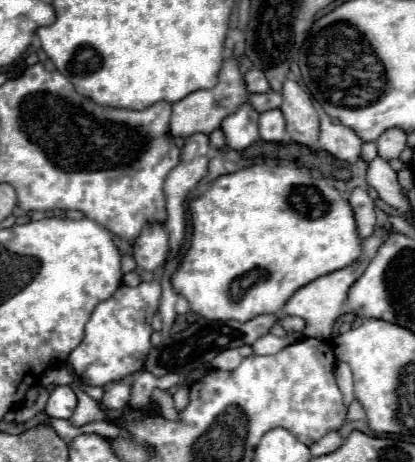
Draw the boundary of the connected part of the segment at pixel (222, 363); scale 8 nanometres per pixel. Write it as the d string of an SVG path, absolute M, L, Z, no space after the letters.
M244 345L244 347L238 347L238 349L226 349L226 351L222 351L222 353L218 353L218 357L214 357L214 361L212 361L212 367L216 367L216 369L236 369L240 363L242 363L242 359L244 357L248 357L248 355L252 355L254 351L252 351L252 347L248 347L248 345Z

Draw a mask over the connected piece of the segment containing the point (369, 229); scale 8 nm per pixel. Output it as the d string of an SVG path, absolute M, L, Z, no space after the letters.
M356 187L350 193L348 201L350 201L352 209L354 209L354 217L356 217L356 223L358 223L358 235L360 235L360 239L366 239L368 235L374 233L374 227L376 227L374 201L368 195L368 191L362 189L362 187Z

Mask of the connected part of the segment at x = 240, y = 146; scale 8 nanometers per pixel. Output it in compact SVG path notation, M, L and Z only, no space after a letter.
M244 103L234 115L222 121L222 131L226 145L234 151L244 151L258 141L258 117L260 113L252 109L250 103Z

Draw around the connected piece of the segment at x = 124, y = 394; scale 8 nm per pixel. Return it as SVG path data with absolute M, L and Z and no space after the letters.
M110 383L104 385L104 397L102 397L102 407L106 411L116 411L126 407L130 401L130 385L126 383Z

